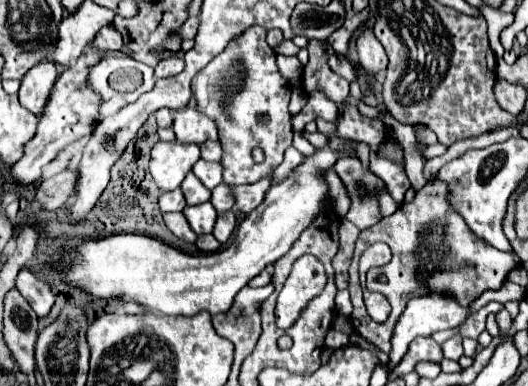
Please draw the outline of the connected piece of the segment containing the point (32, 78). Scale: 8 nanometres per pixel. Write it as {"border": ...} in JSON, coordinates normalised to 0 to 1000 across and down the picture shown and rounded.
{"border":[[[85,158],[63,174],[63,184],[47,194],[40,231],[36,231],[40,272],[74,303],[85,288],[85,272],[93,262],[104,210],[108,210],[108,184],[97,158]]]}

